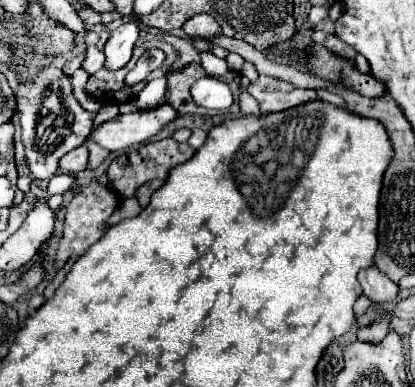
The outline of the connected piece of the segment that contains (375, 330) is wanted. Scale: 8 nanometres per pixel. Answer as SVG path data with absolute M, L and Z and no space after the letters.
M388 315L380 317L378 323L360 329L360 331L358 331L358 339L364 341L364 343L374 343L374 345L380 343L380 341L388 335L388 323L390 323L390 317L388 317Z

